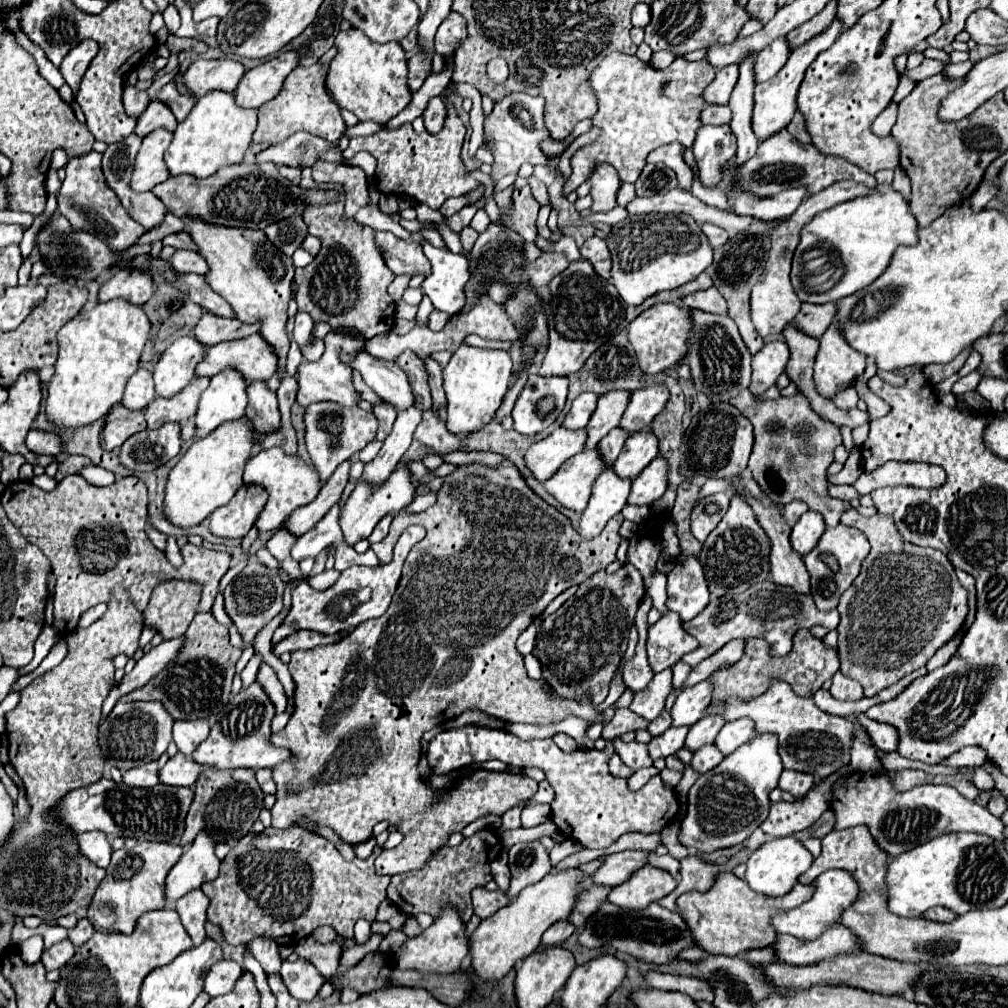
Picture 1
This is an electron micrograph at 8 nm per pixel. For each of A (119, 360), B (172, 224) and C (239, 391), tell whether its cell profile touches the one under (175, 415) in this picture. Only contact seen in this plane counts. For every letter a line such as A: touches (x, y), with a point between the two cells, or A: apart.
A: apart
B: apart
C: touches (199, 398)

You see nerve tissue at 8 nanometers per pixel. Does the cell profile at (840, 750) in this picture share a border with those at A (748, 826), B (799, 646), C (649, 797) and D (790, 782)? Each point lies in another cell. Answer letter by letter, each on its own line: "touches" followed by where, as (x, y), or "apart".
A: touches (778, 745)
B: touches (765, 691)
C: apart
D: touches (801, 771)

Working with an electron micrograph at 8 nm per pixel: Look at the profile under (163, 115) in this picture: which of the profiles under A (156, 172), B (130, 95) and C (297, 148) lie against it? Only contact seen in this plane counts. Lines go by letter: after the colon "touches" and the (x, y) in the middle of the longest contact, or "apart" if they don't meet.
A: touches (158, 128)
B: touches (145, 109)
C: apart

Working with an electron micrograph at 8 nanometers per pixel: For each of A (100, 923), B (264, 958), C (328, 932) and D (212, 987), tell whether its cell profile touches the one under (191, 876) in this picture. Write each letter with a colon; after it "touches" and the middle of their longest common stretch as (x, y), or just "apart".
A: touches (167, 876)
B: apart
C: apart
D: apart

